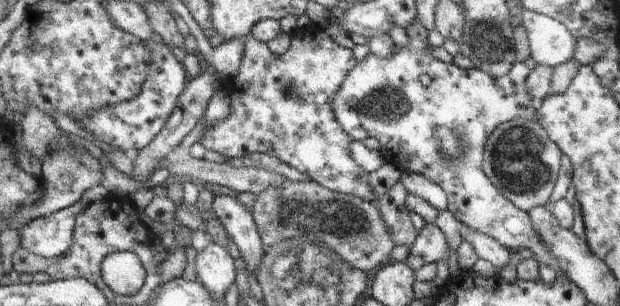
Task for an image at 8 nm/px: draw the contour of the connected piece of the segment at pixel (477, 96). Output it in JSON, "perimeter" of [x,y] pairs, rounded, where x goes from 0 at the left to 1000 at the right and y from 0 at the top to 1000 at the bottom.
{"perimeter":[[[671,62],[650,98],[656,111],[653,150],[634,147],[624,196],[592,176],[577,203],[577,216],[563,242],[558,268],[553,268],[537,346],[547,405],[571,461],[585,461],[589,451],[608,458],[618,526],[629,533],[640,559],[676,569],[705,601],[718,627],[721,690],[742,735],[776,758],[824,824],[837,814],[853,817],[869,866],[889,876],[898,908],[918,922],[915,895],[902,882],[898,850],[895,837],[889,837],[882,797],[876,797],[873,778],[863,765],[850,693],[811,647],[774,549],[785,444],[805,405],[827,386],[861,392],[860,366],[865,363],[865,346],[847,294],[847,255],[865,216],[863,203],[852,186],[844,203],[827,206],[808,255],[794,255],[771,222],[747,229],[729,203],[702,196],[695,183],[695,163],[689,157],[689,98]]]}

